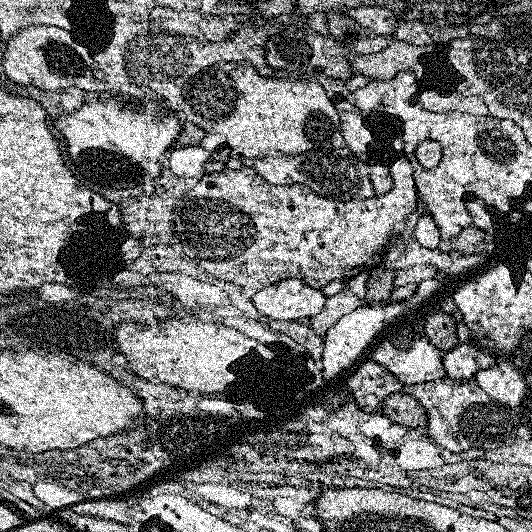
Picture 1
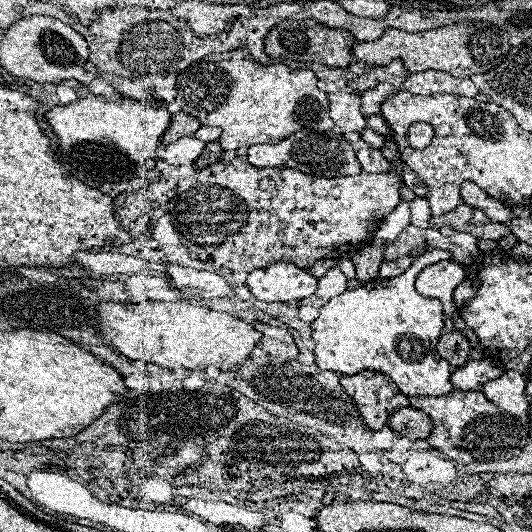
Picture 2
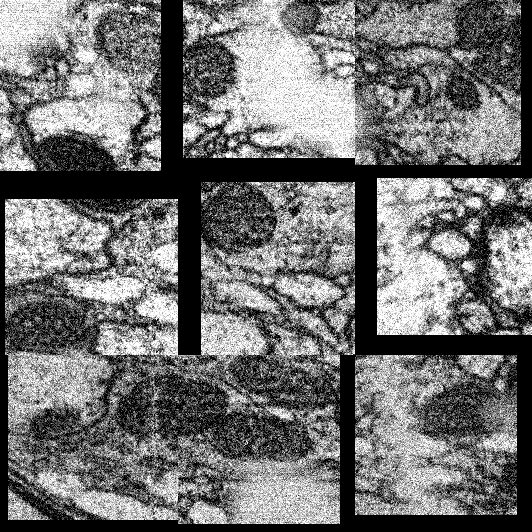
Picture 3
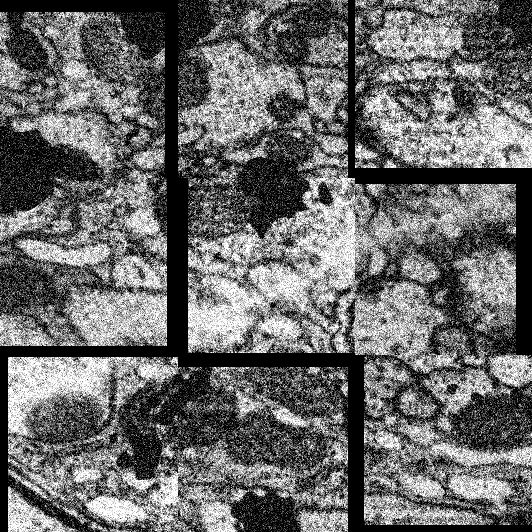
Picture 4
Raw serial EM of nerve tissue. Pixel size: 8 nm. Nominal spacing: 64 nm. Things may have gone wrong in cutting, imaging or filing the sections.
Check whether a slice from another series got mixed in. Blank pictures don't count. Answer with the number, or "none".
none

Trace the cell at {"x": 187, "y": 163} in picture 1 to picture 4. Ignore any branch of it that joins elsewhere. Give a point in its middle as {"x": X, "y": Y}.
{"x": 151, "y": 160}

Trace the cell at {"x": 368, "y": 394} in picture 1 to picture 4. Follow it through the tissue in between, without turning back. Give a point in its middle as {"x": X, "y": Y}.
{"x": 383, "y": 377}

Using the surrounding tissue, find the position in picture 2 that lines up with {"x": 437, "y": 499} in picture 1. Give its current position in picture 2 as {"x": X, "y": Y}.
{"x": 444, "y": 511}

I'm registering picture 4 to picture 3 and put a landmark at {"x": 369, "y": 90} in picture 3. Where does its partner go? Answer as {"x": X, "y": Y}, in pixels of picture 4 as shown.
{"x": 374, "y": 105}

